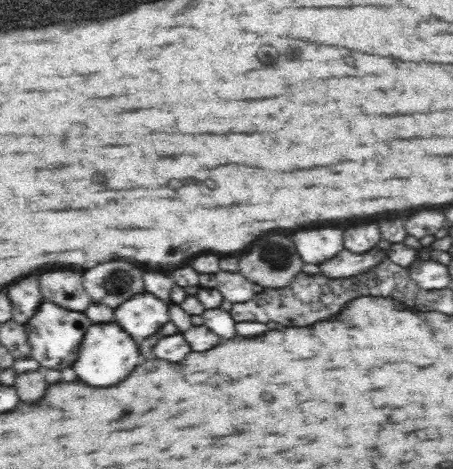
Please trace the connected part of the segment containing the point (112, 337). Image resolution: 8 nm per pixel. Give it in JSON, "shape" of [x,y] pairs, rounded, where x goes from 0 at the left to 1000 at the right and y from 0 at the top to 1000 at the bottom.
{"shape":[[[245,687],[245,691],[210,691],[192,701],[179,729],[179,746],[157,789],[161,797],[170,797],[174,814],[192,823],[210,823],[210,827],[236,827],[236,823],[254,823],[276,802],[285,802],[285,793],[302,776],[307,776],[302,733],[285,716],[276,716],[258,691]]]}

